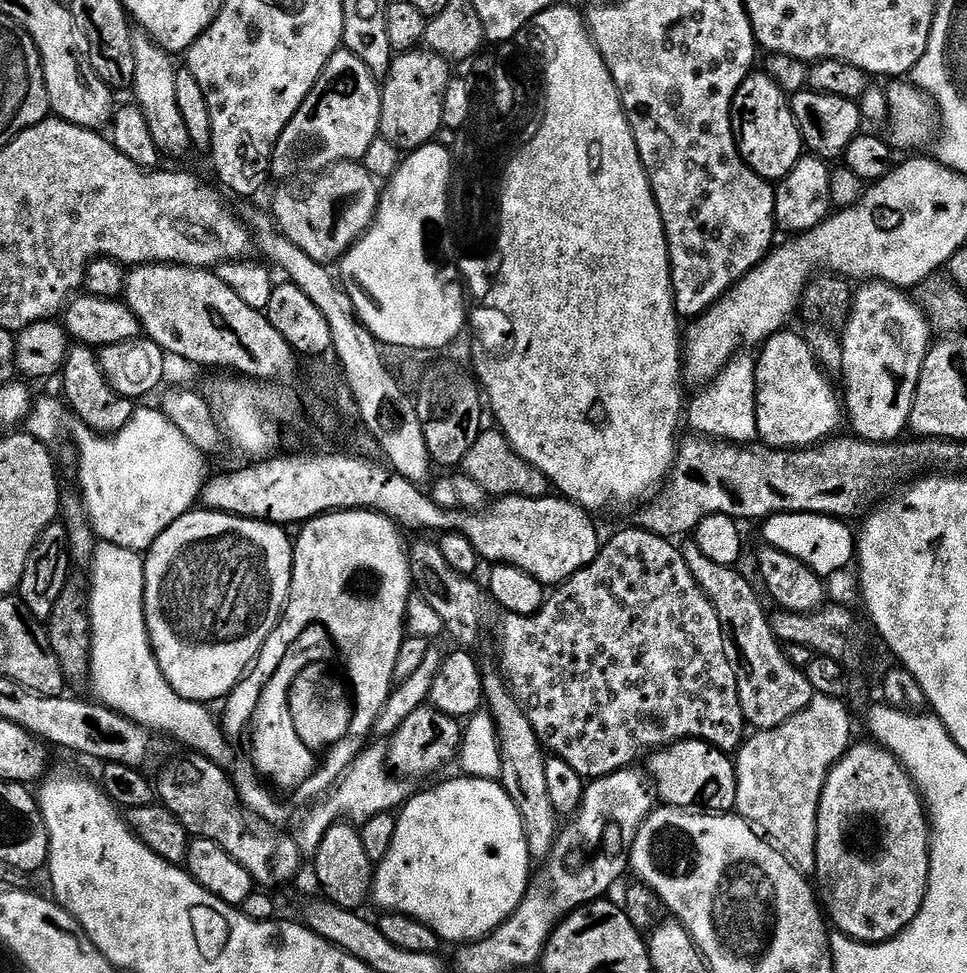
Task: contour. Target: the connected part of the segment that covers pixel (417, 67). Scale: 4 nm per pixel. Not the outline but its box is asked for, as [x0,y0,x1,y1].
[380,50,450,150]

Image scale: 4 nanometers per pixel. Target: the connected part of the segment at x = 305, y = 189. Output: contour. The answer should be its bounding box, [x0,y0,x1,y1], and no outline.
[270,162,380,265]

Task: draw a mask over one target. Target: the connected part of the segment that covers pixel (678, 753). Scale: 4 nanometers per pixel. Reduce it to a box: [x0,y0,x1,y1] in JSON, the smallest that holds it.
[647,740,736,814]

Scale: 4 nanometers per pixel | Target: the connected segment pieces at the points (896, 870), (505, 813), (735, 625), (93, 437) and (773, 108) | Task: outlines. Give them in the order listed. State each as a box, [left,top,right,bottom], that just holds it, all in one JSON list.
[[814,742,930,944],[370,779,534,946],[682,542,813,730],[72,407,202,554],[732,74,805,182]]

